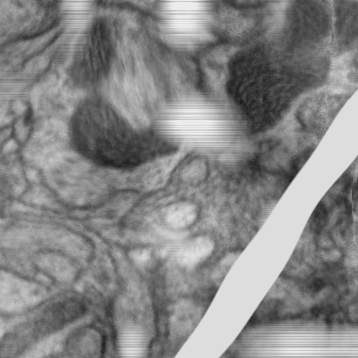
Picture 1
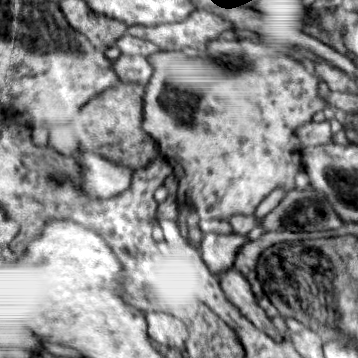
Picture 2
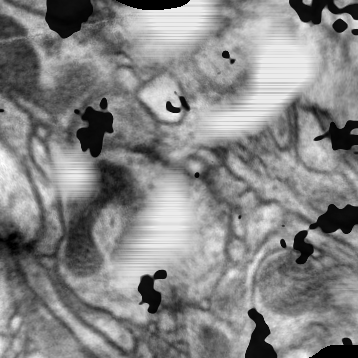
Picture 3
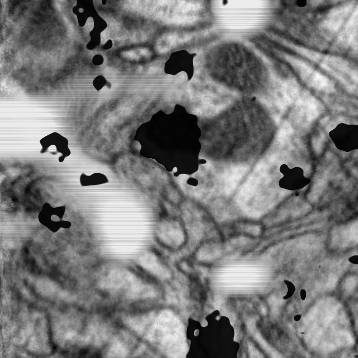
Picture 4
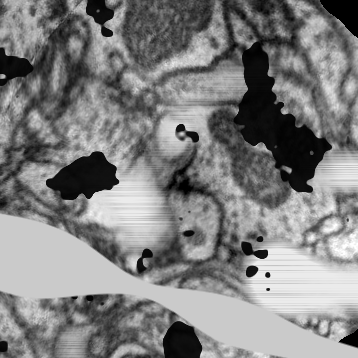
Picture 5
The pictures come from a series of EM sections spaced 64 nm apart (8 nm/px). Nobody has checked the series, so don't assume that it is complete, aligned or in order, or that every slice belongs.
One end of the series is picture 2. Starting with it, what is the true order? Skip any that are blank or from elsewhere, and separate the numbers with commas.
2, 3, 4, 1, 5

